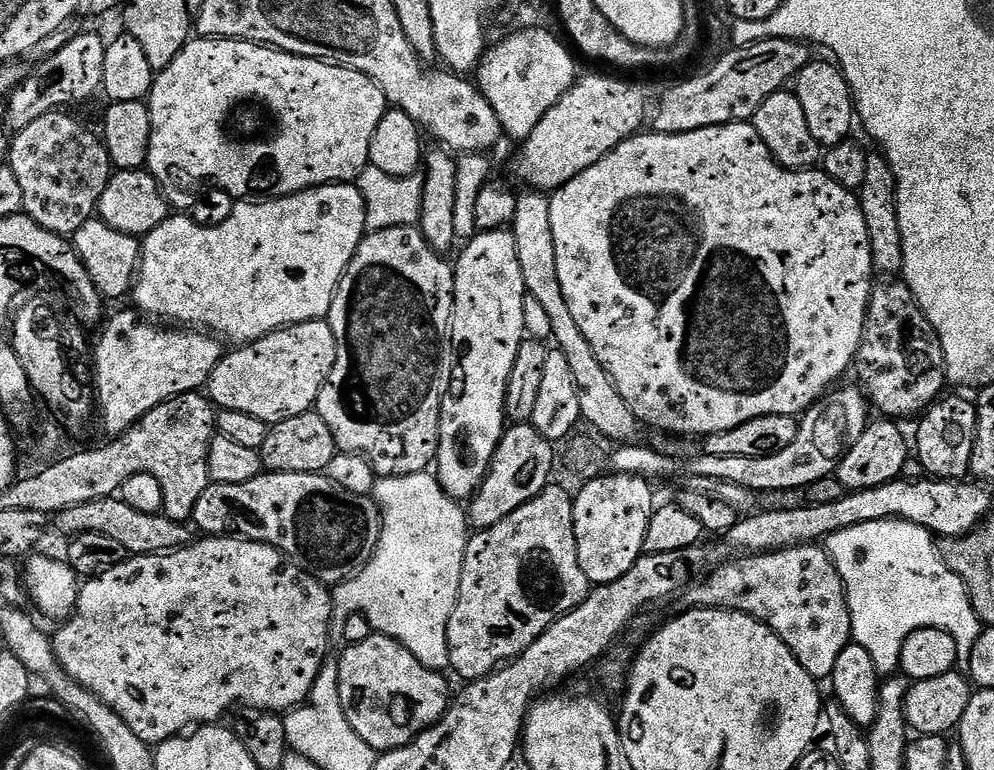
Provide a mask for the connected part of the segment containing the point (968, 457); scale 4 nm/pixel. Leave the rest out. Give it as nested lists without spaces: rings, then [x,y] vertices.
[[[962,396],[941,397],[936,404],[932,405],[923,416],[918,430],[916,432],[916,440],[914,436],[914,452],[918,454],[921,464],[929,471],[935,479],[963,479],[969,475],[972,465],[973,442],[976,440],[977,432],[977,408],[973,399],[966,399]]]

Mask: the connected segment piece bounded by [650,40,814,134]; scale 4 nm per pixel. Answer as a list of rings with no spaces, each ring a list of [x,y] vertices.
[[[760,40],[757,44],[747,44],[744,48],[733,47],[709,72],[701,76],[692,76],[681,82],[677,88],[672,88],[660,100],[660,109],[656,117],[651,117],[650,124],[655,131],[666,134],[682,134],[690,130],[702,130],[719,124],[735,124],[748,122],[755,117],[758,106],[770,98],[770,94],[781,91],[787,82],[795,81],[796,76],[803,70],[814,52],[807,43],[799,40]]]

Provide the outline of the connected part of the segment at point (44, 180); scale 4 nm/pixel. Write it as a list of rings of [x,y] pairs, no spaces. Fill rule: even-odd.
[[[64,110],[47,112],[19,129],[11,137],[6,161],[22,185],[26,215],[38,226],[65,238],[97,215],[102,190],[106,190],[114,171],[103,139],[68,114]]]

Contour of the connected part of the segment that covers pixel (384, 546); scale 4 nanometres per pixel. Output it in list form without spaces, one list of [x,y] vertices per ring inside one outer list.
[[[431,471],[381,476],[374,499],[380,506],[378,546],[366,567],[335,585],[335,611],[360,612],[376,622],[388,600],[386,634],[391,640],[417,654],[447,653],[450,614],[458,602],[462,562],[470,539],[465,509],[446,495]]]

